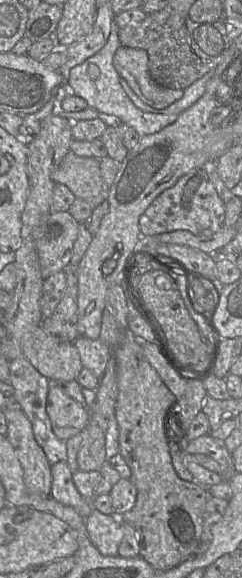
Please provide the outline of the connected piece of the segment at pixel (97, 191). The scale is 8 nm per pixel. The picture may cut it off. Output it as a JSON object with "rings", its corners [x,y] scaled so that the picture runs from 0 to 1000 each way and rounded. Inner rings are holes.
{"rings":[[[285,263],[215,299],[215,310],[236,318],[273,320],[314,343],[343,344],[384,360],[409,356],[446,344],[450,327],[413,299],[413,275],[380,272],[331,272]]]}

